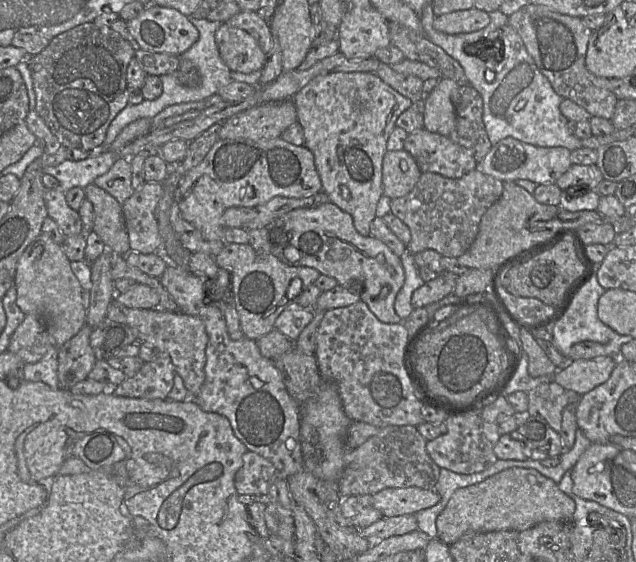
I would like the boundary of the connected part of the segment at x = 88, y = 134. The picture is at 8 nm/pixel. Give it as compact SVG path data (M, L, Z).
M87 22L65 31L49 41L49 44L38 54L28 58L28 65L31 71L33 89L35 92L35 111L44 121L46 126L56 136L61 145L68 149L80 149L87 152L98 151L107 134L107 130L114 118L129 104L127 90L127 68L130 61L135 57L136 49L119 33L108 26L98 26L94 22Z

